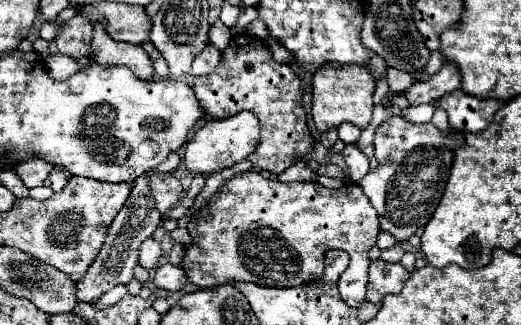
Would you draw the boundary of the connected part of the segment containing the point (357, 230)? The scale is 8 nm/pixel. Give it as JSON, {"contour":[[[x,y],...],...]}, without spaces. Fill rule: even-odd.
{"contour":[[[248,171],[230,177],[216,195],[212,195],[200,209],[196,209],[196,213],[192,213],[188,223],[192,245],[186,247],[182,269],[200,289],[218,287],[232,281],[262,287],[298,287],[320,279],[324,275],[326,251],[340,249],[350,255],[350,264],[338,281],[340,296],[350,307],[360,307],[368,283],[368,251],[376,245],[378,231],[378,215],[356,183],[344,183],[340,189],[328,189],[316,181],[282,183],[262,177],[256,171]]]}

